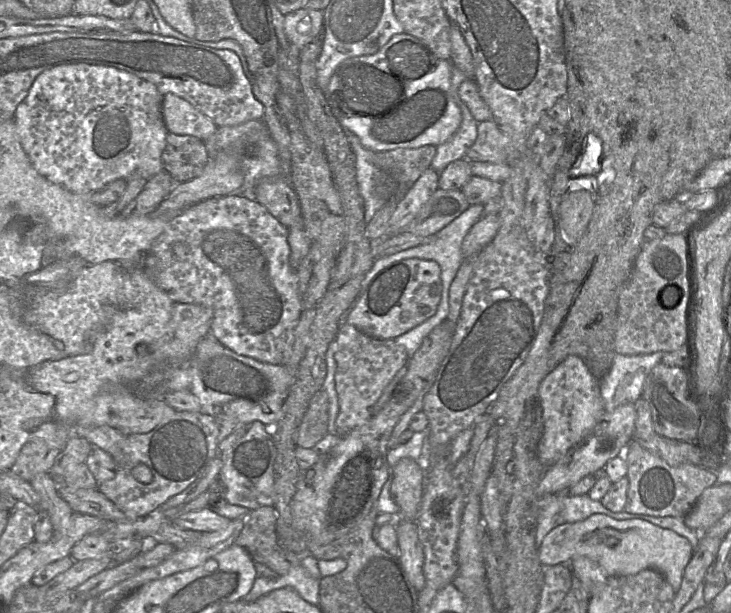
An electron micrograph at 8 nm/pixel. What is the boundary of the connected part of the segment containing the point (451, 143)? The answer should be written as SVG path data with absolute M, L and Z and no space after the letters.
M451 88L451 94L454 102L461 110L462 120L457 131L444 143L438 145L436 147L436 154L432 161L431 167L437 171L439 174L443 171L443 169L451 162L459 159L466 158L467 150L474 144L477 138L477 129L478 129L478 121L476 121L467 105L461 100L458 92L453 92Z

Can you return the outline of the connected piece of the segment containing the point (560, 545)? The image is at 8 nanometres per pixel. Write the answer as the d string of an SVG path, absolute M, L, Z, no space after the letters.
M593 514L575 523L560 524L543 539L538 555L543 566L569 564L574 557L585 556L597 563L607 576L633 575L652 568L661 572L677 592L686 566L693 554L690 542L672 530L644 520L615 520L603 514Z

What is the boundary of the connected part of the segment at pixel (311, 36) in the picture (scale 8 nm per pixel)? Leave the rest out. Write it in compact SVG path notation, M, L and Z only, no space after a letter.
M302 8L284 17L284 33L300 51L323 32L323 10Z

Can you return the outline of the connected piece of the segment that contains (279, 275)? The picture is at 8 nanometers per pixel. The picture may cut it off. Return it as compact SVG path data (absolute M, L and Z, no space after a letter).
M236 195L212 197L182 210L168 221L162 234L151 246L145 269L148 277L165 291L176 304L190 303L211 308L213 310L213 320L209 333L224 347L261 362L285 365L291 356L294 346L294 331L303 312L302 301L298 291L297 270L294 270L290 265L291 250L288 236L289 229L272 216L261 203Z

